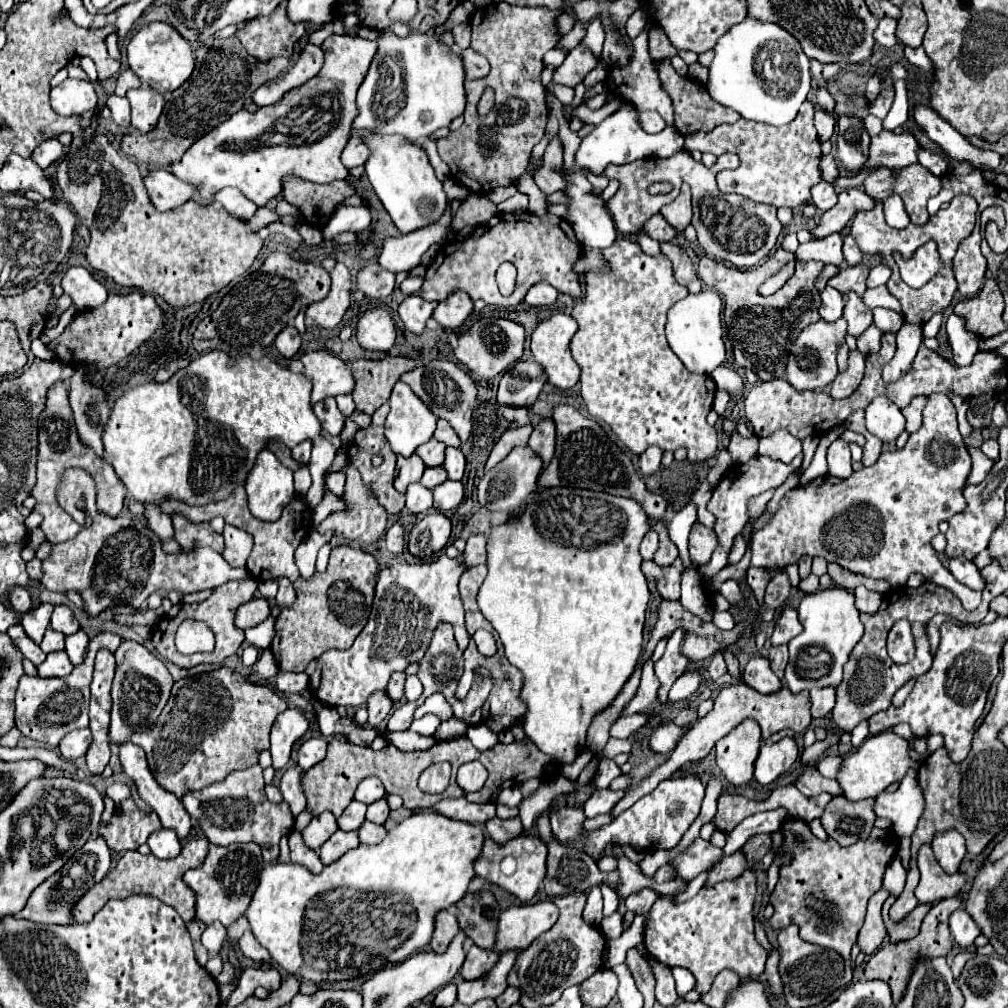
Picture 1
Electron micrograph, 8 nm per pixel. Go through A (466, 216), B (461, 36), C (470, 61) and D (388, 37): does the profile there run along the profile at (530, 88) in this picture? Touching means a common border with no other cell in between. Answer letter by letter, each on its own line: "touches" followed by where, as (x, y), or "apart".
A: touches (478, 193)
B: touches (471, 33)
C: touches (486, 59)
D: touches (465, 98)

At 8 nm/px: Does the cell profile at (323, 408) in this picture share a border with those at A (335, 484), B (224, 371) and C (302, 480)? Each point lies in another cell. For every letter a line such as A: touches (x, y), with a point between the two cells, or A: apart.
A: apart
B: touches (314, 413)
C: apart

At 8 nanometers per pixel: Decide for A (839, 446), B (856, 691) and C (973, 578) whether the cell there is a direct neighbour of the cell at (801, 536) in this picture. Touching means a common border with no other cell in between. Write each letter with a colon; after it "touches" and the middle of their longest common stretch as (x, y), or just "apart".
A: touches (839, 477)
B: touches (954, 595)
C: touches (960, 582)

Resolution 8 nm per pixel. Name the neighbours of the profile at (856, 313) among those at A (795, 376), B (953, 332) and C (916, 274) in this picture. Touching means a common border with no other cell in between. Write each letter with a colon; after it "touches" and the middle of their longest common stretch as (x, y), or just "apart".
A: touches (846, 323)
B: apart
C: apart

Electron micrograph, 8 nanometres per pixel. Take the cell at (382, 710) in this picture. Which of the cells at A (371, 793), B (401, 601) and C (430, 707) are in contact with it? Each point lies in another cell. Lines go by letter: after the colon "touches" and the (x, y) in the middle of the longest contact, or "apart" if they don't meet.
A: apart
B: touches (372, 694)
C: apart

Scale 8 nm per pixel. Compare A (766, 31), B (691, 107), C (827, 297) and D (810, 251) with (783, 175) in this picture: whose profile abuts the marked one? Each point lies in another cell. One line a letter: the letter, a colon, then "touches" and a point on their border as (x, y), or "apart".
A: touches (771, 123)
B: touches (713, 127)
C: apart
D: apart

